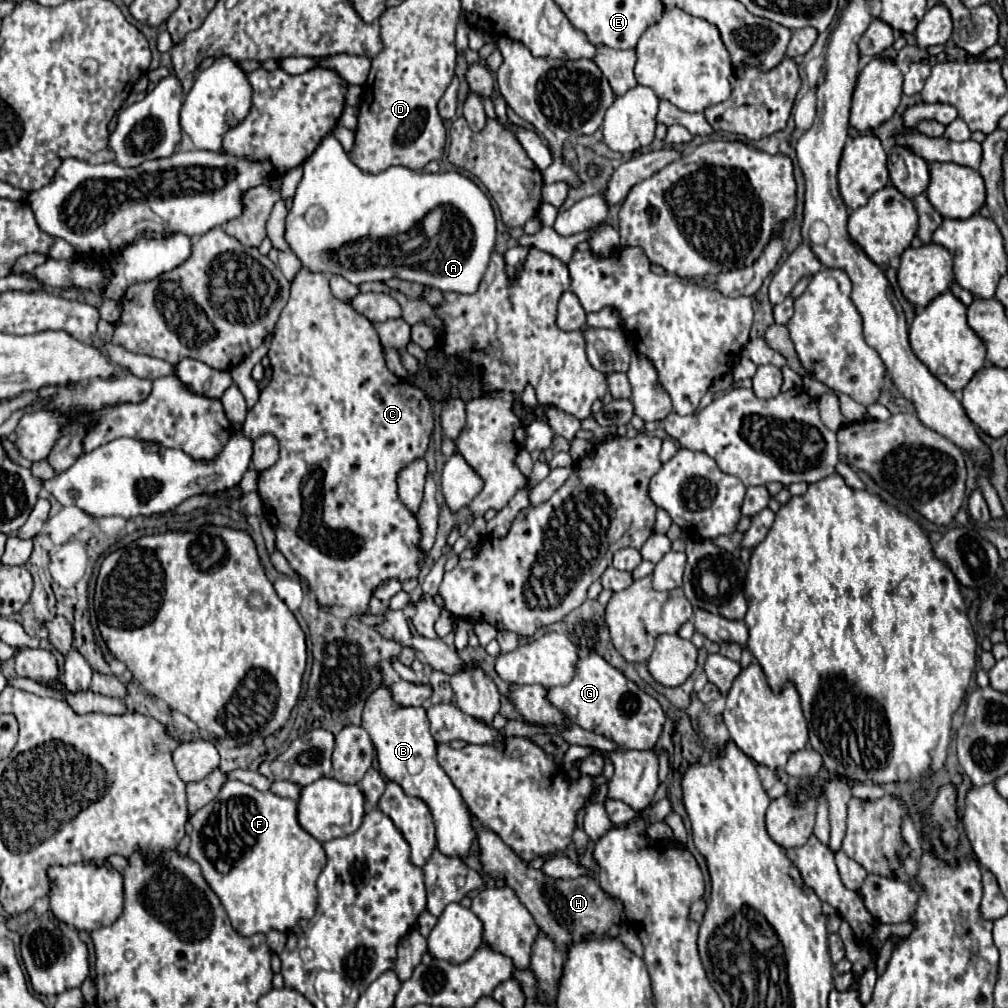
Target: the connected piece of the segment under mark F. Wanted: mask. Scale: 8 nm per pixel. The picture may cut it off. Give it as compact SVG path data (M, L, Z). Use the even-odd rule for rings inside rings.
M229 780L215 800L191 814L189 822L193 826L189 856L201 866L203 878L219 896L239 936L253 936L257 932L267 934L269 930L287 932L301 918L313 918L317 908L315 882L327 858L321 842L317 842L299 826L297 802L289 798L279 798L273 792L259 792L239 780Z

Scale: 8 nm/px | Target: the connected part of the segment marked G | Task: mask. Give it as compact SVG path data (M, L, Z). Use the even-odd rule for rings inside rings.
M589 654L577 662L577 674L567 686L551 688L547 694L549 702L565 712L583 730L603 734L627 750L653 750L661 728L665 724L665 712L661 704L639 690L635 682L613 668L603 656Z

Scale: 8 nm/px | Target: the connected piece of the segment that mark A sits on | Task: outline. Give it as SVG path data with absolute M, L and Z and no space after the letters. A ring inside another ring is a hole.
M329 132L329 136L325 136L325 140L321 140L321 144L317 146L317 150L313 152L313 156L309 156L307 160L305 160L305 164L303 164L303 170L305 170L305 174L303 174L303 180L299 182L299 186L297 186L297 192L295 192L295 198L293 198L293 208L291 208L291 212L287 214L287 230L285 230L285 240L289 242L289 248L291 248L291 252L293 254L297 254L297 258L303 262L303 266L305 268L309 268L309 270L313 270L313 272L331 272L331 274L339 274L339 276L343 276L343 278L347 278L351 284L363 284L363 282L371 282L371 280L379 280L379 282L387 282L387 280L391 280L391 278L399 278L399 280L409 280L409 282L417 282L417 284L425 284L425 286L435 286L435 288L439 288L439 290L443 290L443 292L459 292L459 294L473 294L475 290L477 290L477 286L479 286L479 282L481 282L481 278L483 278L483 274L485 274L485 268L487 268L487 264L489 264L489 256L491 256L491 252L493 252L493 246L495 246L495 214L493 214L493 208L491 208L491 202L489 202L489 198L485 196L485 192L477 186L477 184L473 184L467 176L463 176L463 174L459 174L457 170L451 170L451 172L437 172L437 174L429 174L429 172L415 172L415 170L409 170L409 168L403 168L403 166L393 166L393 168L389 168L389 170L385 170L385 172L379 172L379 174L365 174L365 172L361 172L351 160L349 160L349 156L345 154L345 150L343 150L343 146L339 144L339 140L335 138L335 134L333 132ZM435 208L441 208L443 210L443 224L441 224L441 232L439 232L439 238L437 238L437 246L435 248L431 248L429 244L429 240L425 240L423 238L423 242L417 242L415 246L413 244L409 244L409 236L407 236L407 232L409 230L413 230L413 228L417 228L419 224L421 224L421 220L431 212L431 210L435 210Z

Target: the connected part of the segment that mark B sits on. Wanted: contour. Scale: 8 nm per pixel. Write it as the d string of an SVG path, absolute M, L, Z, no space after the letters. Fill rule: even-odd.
M381 686L369 696L365 704L363 728L373 740L383 776L387 776L387 780L397 782L407 796L417 796L429 806L437 828L437 850L445 856L467 858L477 838L477 832L473 828L473 812L469 810L459 790L453 786L453 782L437 762L437 742L429 734L425 708L403 708L395 704L389 686Z

